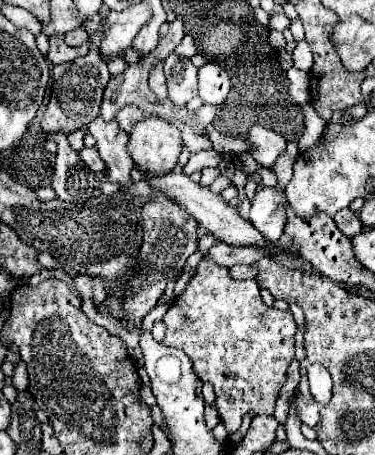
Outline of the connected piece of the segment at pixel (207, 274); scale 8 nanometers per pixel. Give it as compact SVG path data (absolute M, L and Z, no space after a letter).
M209 257L203 259L187 283L185 291L175 299L171 309L165 313L163 323L167 325L163 343L167 347L177 347L187 353L193 363L195 373L201 381L209 381L215 387L215 405L227 433L235 433L241 427L243 415L273 415L275 401L281 387L287 381L287 367L295 357L295 329L297 323L291 311L279 311L267 307L259 295L259 285L255 279L235 281L229 269L215 265Z

